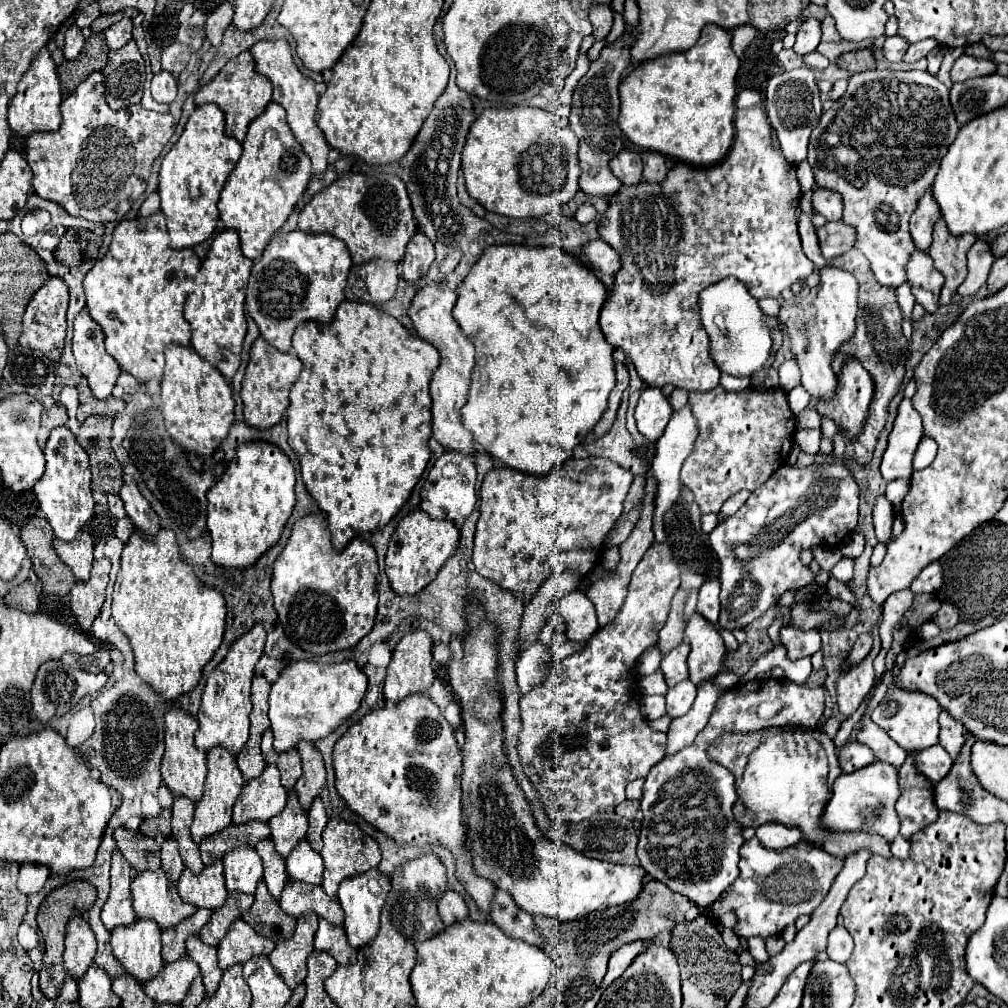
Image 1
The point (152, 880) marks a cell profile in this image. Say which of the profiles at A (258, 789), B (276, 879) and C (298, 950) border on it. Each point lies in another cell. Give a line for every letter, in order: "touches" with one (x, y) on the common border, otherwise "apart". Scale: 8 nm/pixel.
A: apart
B: apart
C: apart

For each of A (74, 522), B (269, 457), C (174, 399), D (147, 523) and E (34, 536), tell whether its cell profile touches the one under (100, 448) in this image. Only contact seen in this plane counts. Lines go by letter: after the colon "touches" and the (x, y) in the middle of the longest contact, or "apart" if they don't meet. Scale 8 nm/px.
A: touches (88, 461)
B: apart
C: apart
D: touches (121, 486)
E: apart

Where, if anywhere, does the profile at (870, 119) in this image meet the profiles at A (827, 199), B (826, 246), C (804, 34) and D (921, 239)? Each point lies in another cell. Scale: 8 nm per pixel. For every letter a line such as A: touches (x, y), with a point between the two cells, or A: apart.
A: touches (837, 193)
B: touches (854, 228)
C: apart
D: touches (911, 216)

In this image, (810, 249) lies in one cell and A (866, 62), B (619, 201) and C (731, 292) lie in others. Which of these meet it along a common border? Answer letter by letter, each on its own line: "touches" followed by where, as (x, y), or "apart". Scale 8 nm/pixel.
A: apart
B: touches (801, 244)
C: apart

